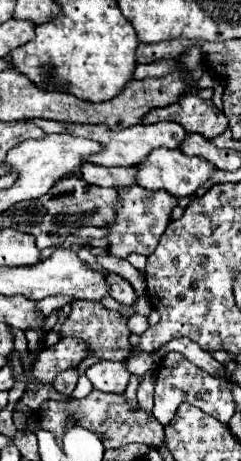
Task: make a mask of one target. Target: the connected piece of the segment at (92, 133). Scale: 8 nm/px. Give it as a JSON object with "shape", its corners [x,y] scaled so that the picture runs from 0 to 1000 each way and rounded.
{"shape":[[[660,262],[660,267],[635,267],[635,271],[552,271],[552,275],[502,280],[502,284],[452,284],[452,275],[436,275],[436,271],[303,271],[303,267],[295,271],[278,267],[278,280],[286,280],[295,293],[328,293],[328,297],[353,297],[353,302],[386,302],[402,310],[436,310],[436,319],[402,336],[369,341],[378,354],[427,358],[427,362],[544,362],[544,358],[568,358],[651,319],[734,323],[751,315],[759,297],[776,293],[768,280],[734,267],[718,267],[718,262]]]}

